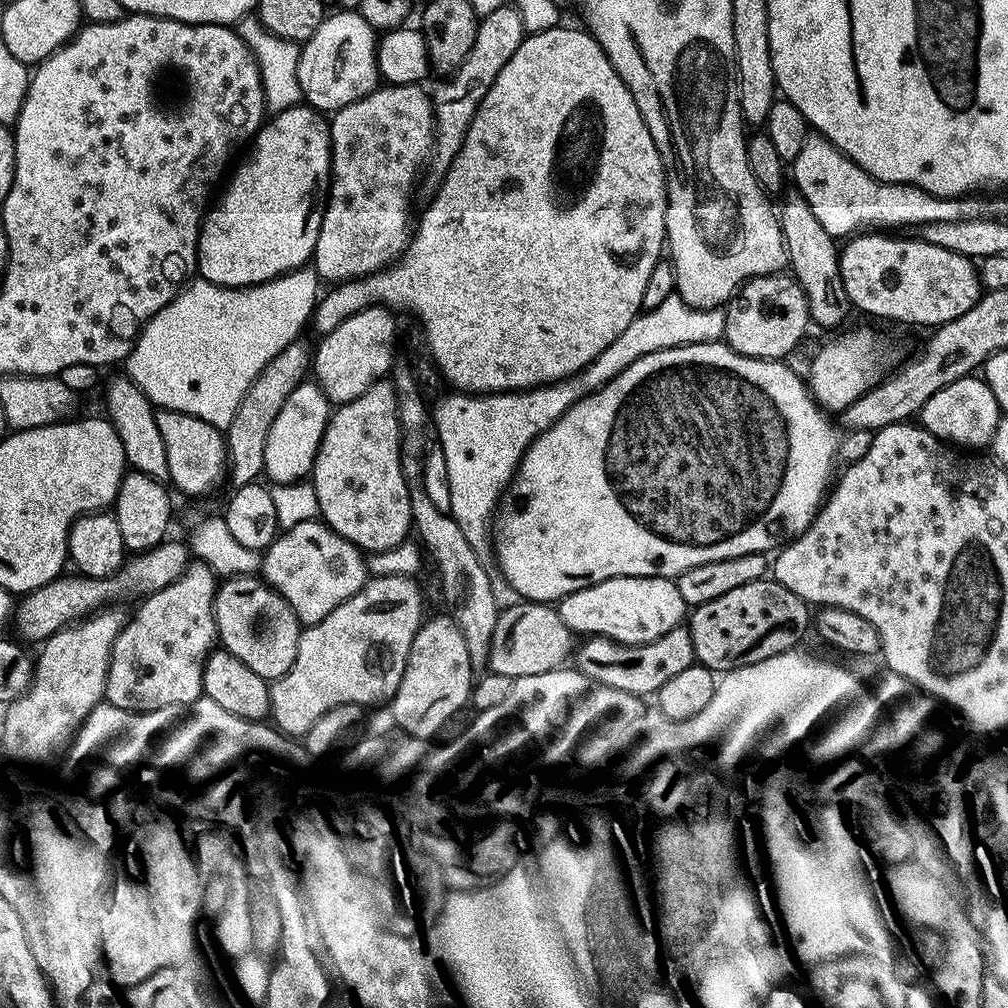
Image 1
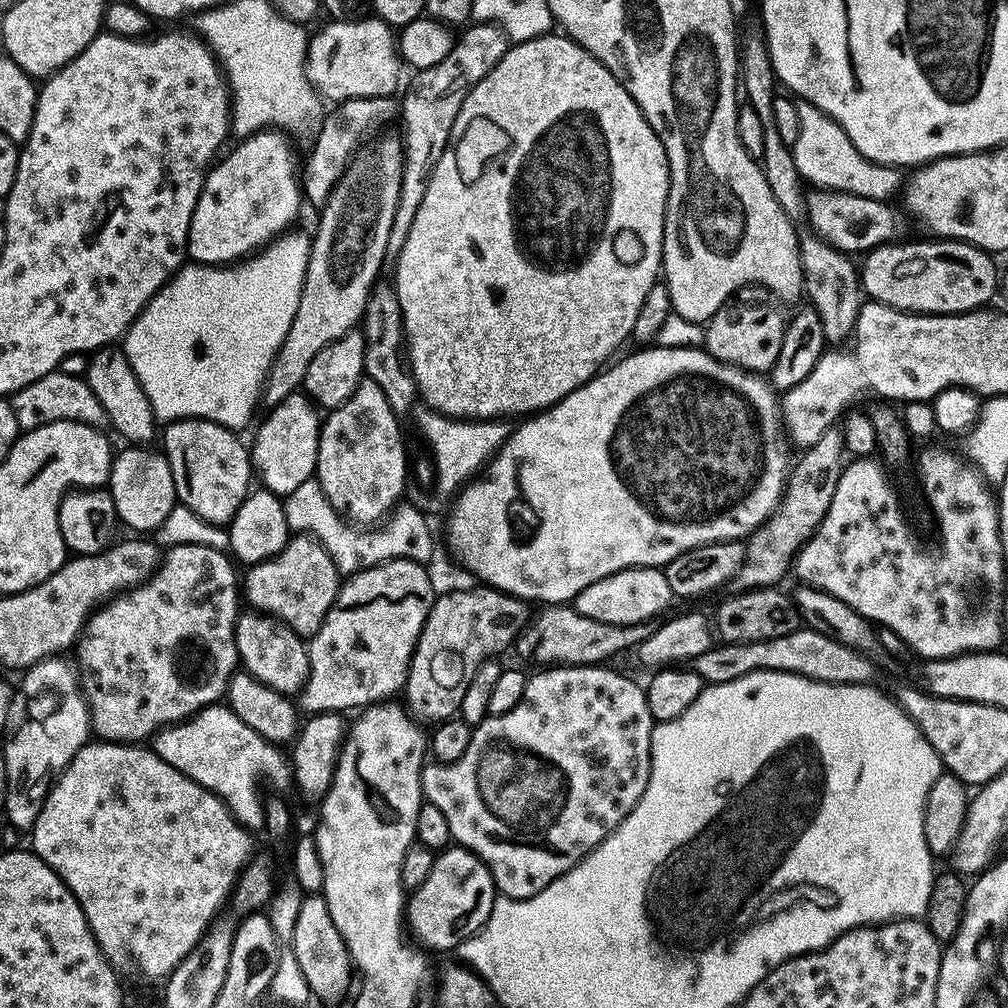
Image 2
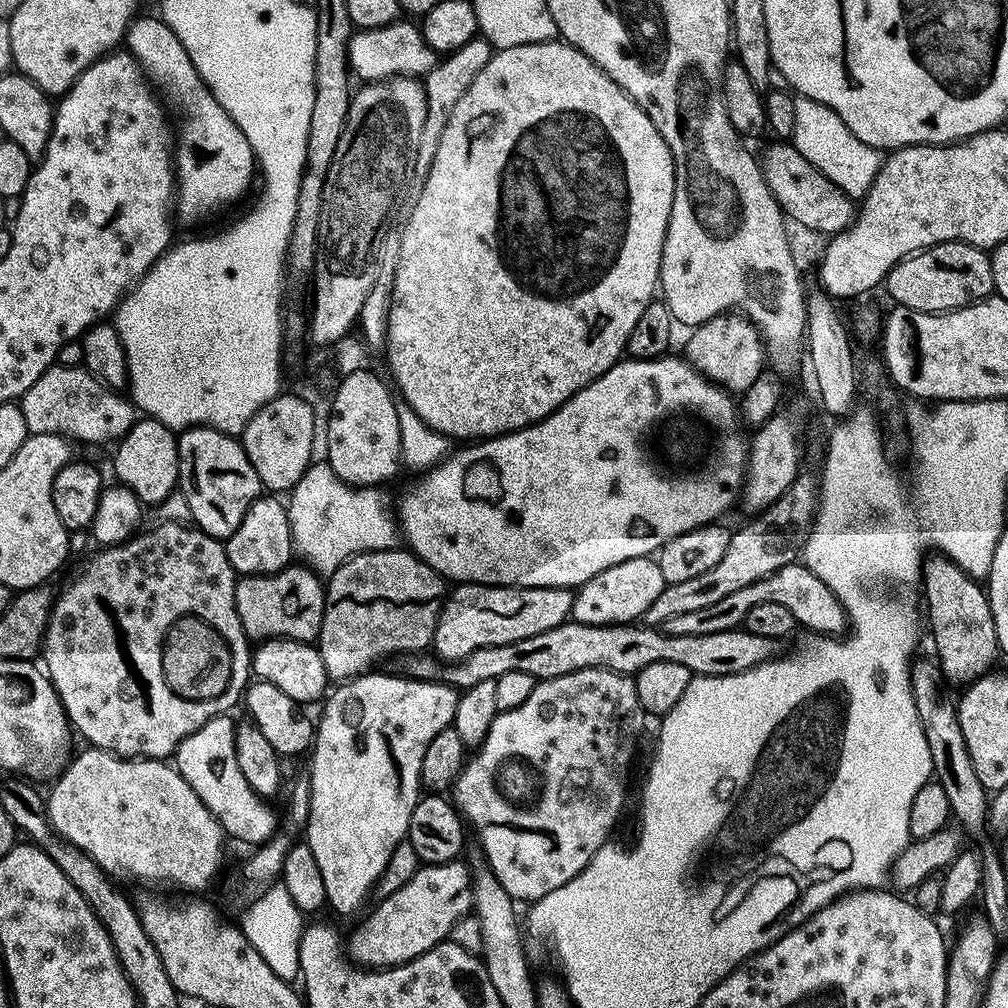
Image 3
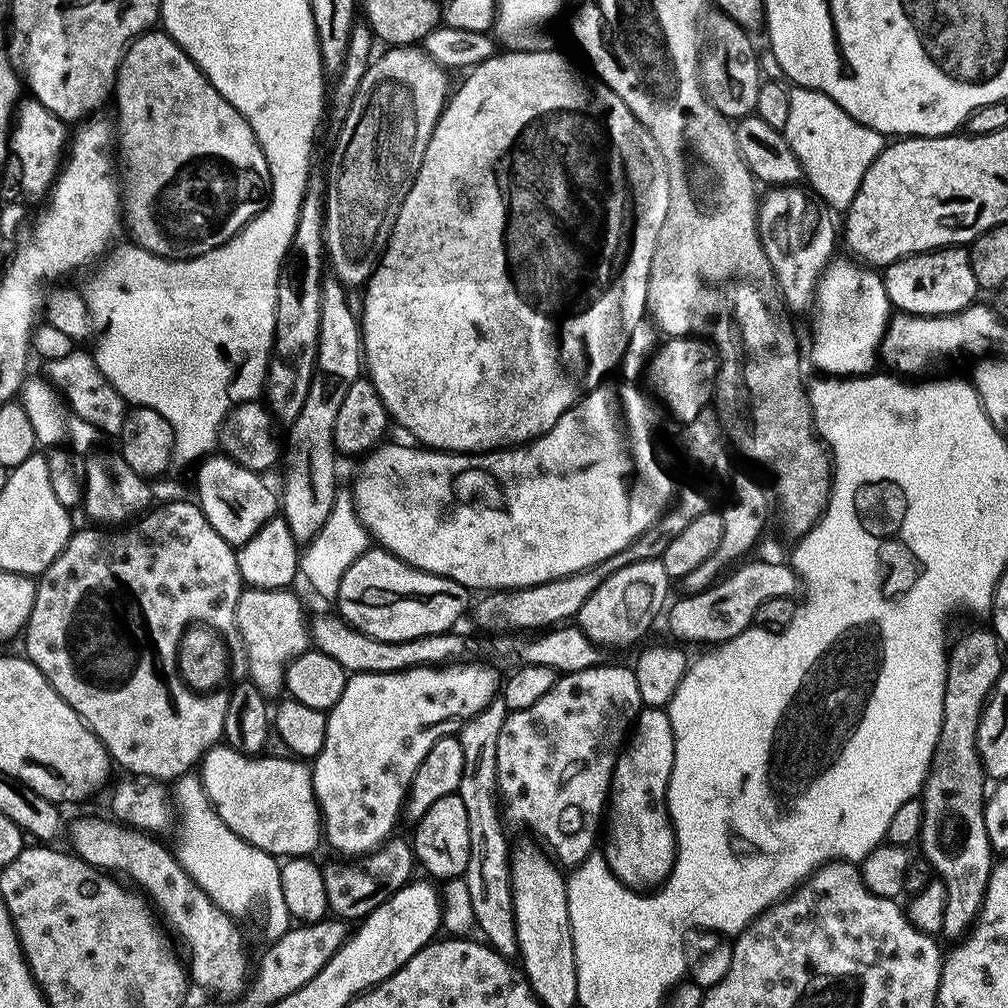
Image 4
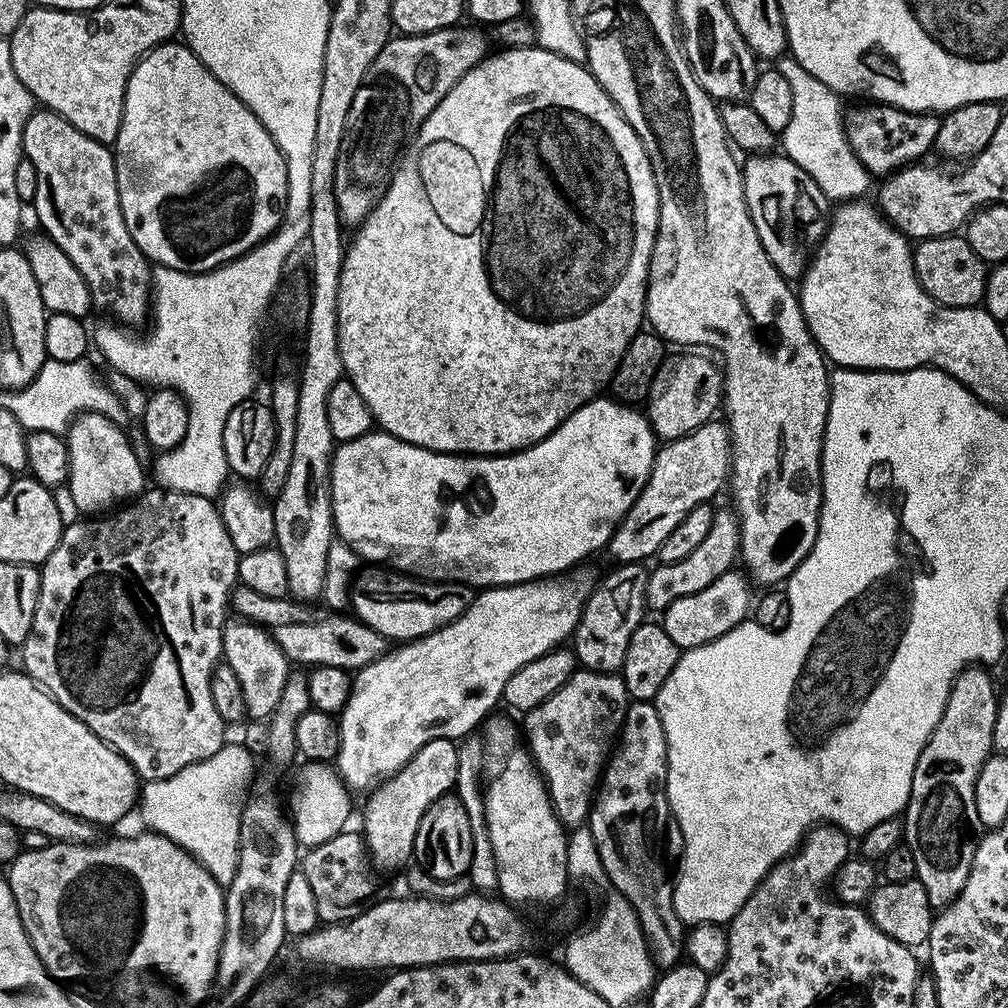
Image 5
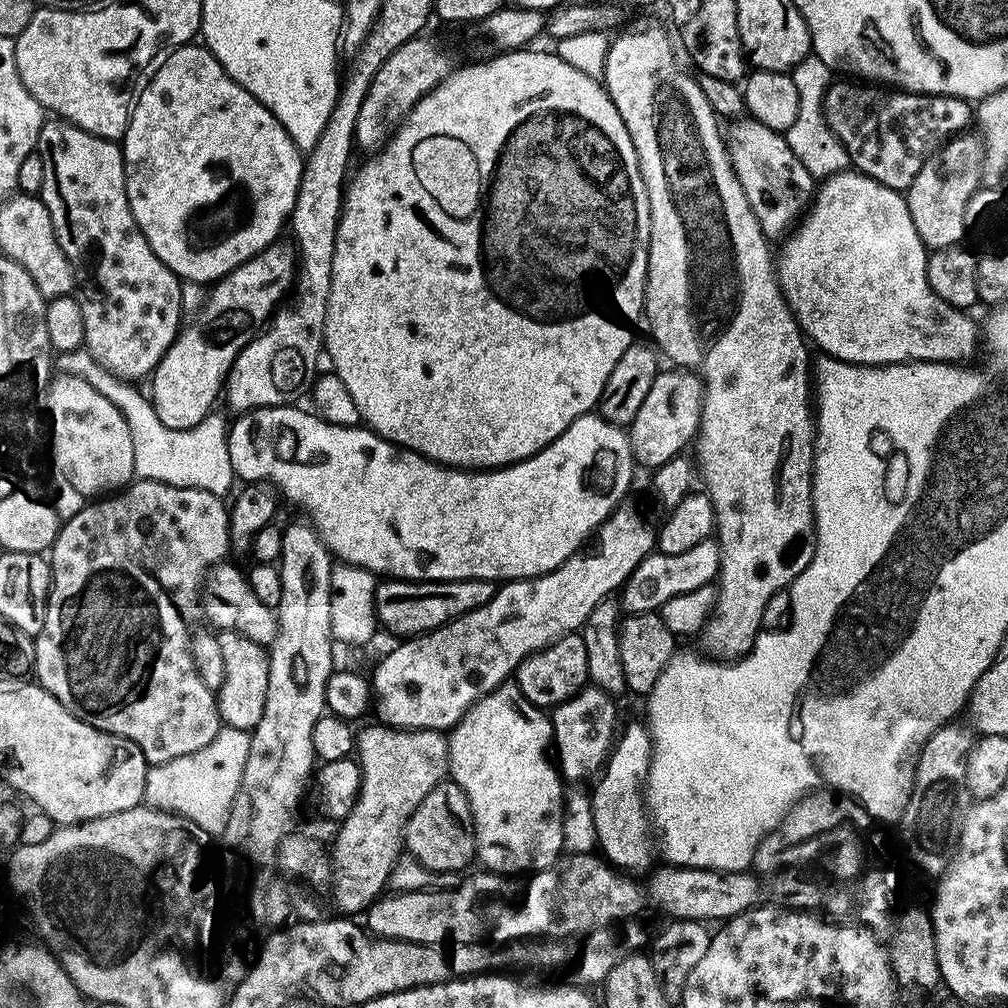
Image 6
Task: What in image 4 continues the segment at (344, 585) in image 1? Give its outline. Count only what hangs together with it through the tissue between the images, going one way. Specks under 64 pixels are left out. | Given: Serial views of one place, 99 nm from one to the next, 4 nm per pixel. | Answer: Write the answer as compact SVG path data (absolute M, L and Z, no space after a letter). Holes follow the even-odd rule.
M245 587L240 593L238 602L236 603L236 625L240 631L240 640L244 644L244 659L246 661L246 676L249 681L255 684L256 688L261 692L265 698L272 698L272 696L279 697L284 688L284 669L287 668L288 663L292 661L293 656L301 656L304 652L309 651L310 648L310 628L306 623L306 616L304 620L304 608L300 605L300 600L295 596L295 591L279 588L278 590L262 590L261 588Z

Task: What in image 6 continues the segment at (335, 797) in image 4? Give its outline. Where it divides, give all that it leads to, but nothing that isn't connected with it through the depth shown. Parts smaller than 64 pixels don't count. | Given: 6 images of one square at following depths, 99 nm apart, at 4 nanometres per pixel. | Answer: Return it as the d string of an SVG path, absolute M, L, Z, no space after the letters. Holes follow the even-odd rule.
M621 506L604 519L596 529L594 539L566 558L560 568L544 576L533 576L530 580L501 583L485 604L466 615L454 618L449 624L427 634L401 639L393 652L386 653L377 662L376 669L370 675L374 704L376 700L375 719L390 728L421 728L447 733L456 727L469 706L505 683L529 654L550 646L558 638L579 633L594 606L623 588L638 562L642 562L642 558L646 558L655 548L656 532L648 525L647 518L636 508Z

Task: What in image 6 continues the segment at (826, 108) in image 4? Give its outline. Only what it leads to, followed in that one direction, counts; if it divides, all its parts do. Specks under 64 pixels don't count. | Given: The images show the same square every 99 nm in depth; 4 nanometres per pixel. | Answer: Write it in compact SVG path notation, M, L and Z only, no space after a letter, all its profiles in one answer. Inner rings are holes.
M809 54L802 62L798 62L798 66L792 69L790 75L794 78L794 86L798 86L798 119L786 133L790 150L794 150L794 158L798 158L798 162L802 162L802 166L806 166L806 170L810 170L814 178L827 178L849 171L848 152L830 130L824 117L824 95L829 84L833 83L833 69L828 68L822 58Z

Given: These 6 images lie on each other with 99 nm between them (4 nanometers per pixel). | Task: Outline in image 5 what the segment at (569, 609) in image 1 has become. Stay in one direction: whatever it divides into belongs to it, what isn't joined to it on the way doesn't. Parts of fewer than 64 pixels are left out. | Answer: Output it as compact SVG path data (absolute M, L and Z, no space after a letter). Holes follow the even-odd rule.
M643 563L613 567L608 577L601 579L584 603L580 621L570 637L570 647L576 653L576 663L589 672L619 673L626 662L626 646L640 624L645 623L646 584L649 569Z

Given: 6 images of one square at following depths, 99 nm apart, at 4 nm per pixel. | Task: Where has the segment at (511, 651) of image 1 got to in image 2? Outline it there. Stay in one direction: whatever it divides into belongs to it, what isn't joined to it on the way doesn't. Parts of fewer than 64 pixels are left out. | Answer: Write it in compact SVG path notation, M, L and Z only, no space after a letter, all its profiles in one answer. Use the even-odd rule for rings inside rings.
M568 604L543 605L539 610L521 629L514 641L514 649L524 658L535 656L542 666L594 666L603 663L607 661L604 659L641 644L655 628L649 621L630 624L599 622L578 614L575 607Z

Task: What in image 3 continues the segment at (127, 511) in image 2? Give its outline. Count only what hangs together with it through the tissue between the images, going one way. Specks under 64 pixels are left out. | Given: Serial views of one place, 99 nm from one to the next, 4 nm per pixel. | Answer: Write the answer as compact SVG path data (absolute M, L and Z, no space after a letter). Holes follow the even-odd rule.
M137 419L136 425L115 445L116 457L112 460L115 478L133 492L144 506L157 506L178 488L178 436L160 420Z

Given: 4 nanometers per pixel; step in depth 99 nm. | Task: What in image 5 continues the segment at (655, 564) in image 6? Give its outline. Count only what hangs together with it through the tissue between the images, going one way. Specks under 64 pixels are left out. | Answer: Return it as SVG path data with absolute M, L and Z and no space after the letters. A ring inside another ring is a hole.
M717 507L714 511L714 526L710 526L710 534L692 551L687 558L669 564L657 563L648 574L646 584L646 602L651 611L663 613L670 602L678 602L678 598L686 598L689 594L698 594L698 590L706 590L710 582L718 582L722 574L733 571L740 555L740 520L731 507Z

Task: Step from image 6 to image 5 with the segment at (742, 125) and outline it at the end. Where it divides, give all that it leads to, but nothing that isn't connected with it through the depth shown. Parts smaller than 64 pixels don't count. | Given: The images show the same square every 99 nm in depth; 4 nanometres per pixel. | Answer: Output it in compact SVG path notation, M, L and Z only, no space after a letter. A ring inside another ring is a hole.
M752 154L746 160L742 164L744 197L754 230L758 230L758 242L762 242L762 250L766 250L770 262L774 262L785 280L799 281L828 231L829 198L822 194L818 182L789 156Z

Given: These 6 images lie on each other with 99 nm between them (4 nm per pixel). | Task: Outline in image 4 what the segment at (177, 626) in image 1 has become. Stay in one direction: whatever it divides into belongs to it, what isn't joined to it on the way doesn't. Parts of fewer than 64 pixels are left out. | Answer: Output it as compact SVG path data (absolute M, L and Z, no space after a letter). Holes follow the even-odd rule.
M188 498L171 501L169 504L160 504L145 511L143 515L133 519L127 526L116 526L111 530L104 526L89 526L80 531L73 531L66 546L58 554L58 558L54 558L52 565L45 572L40 573L36 580L34 610L30 610L30 618L22 633L22 639L24 639L22 652L28 661L34 666L38 666L38 670L42 670L42 674L50 682L50 686L54 686L56 693L76 711L85 726L104 743L104 748L113 765L120 767L121 764L128 771L125 773L136 778L147 778L152 782L172 782L191 773L199 765L204 753L221 743L229 694L216 694L216 696L208 698L208 696L204 696L204 690L194 690L188 694L188 688L178 686L176 666L172 666L170 648L164 648L164 634L158 634L158 646L156 646L154 638L150 636L150 632L158 626L156 622L164 622L164 620L154 620L154 618L188 620L194 614L192 610L196 610L196 606L198 606L198 610L200 610L200 606L206 606L206 618L212 624L220 624L220 630L230 634L230 646L232 646L232 654L234 654L234 670L240 674L246 668L244 644L240 640L240 631L236 625L236 603L241 591L242 581L238 574L236 548L228 544L226 538L222 538L222 534L218 534L218 530L214 530L214 526L210 526L210 522L206 522L206 516L202 514L200 505Z

